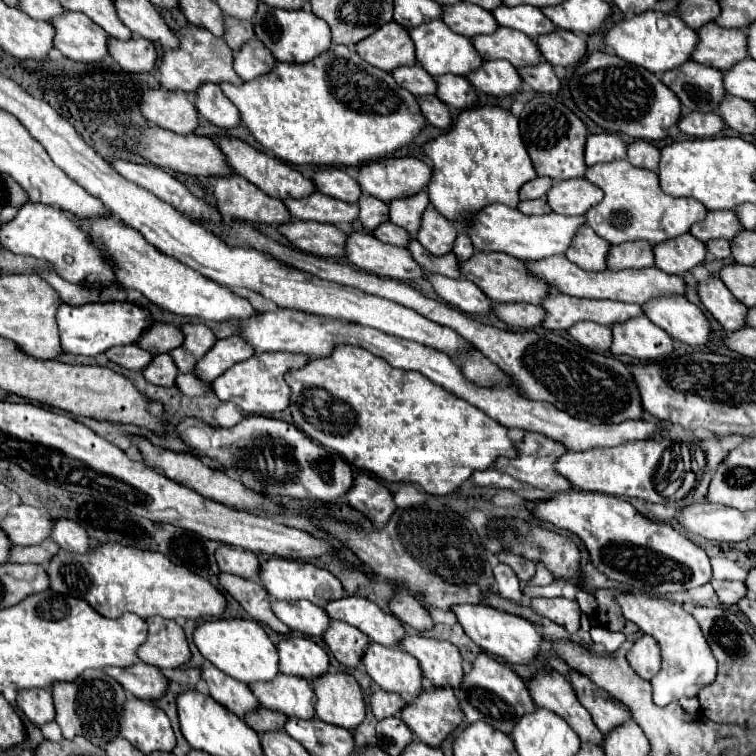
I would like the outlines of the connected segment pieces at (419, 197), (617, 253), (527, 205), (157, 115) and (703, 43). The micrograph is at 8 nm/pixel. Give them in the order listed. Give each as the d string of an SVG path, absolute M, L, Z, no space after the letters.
M419 191L411 197L401 197L389 201L389 219L391 223L399 225L401 229L407 229L407 233L415 235L421 225L421 215L429 205L429 197L425 191Z
M627 241L625 245L611 245L607 253L607 269L643 269L653 267L653 251L647 241Z
M535 199L535 201L521 201L517 205L517 209L525 215L545 215L545 213L551 213L549 205L545 199Z
M145 89L141 93L141 113L153 125L185 135L197 127L197 109L183 91Z
M711 21L697 29L697 37L699 41L691 61L701 65L725 71L747 57L747 37L743 29L723 29Z

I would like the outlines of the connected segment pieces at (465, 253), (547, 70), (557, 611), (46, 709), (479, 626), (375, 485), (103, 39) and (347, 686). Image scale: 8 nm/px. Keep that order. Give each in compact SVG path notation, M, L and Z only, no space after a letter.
M459 233L457 239L455 239L455 245L453 245L453 253L459 261L467 261L471 255L473 255L473 245L471 245L471 239L465 235L465 233Z
M547 61L533 67L521 67L517 69L517 73L537 93L557 93L561 89L561 81Z
M537 597L537 599L531 599L531 607L539 615L543 615L543 617L555 621L557 625L565 627L571 635L579 631L581 609L579 609L577 601L569 601L565 597L553 597L553 599Z
M23 689L17 691L17 707L37 727L55 719L55 707L49 689Z
M453 605L451 611L459 619L459 625L463 627L463 631L479 647L483 647L487 653L497 655L509 663L531 663L543 641L543 637L537 633L537 629L523 617L505 613L505 611L487 607L487 605Z
M359 473L353 479L353 489L349 489L347 501L351 507L367 515L377 529L383 529L391 513L397 509L389 489L367 473Z
M65 11L51 21L55 29L53 45L69 59L81 63L95 63L105 59L109 35L89 21L89 17L73 11Z
M325 673L325 677L317 677L317 681L311 681L313 691L315 691L315 717L325 721L325 723L333 723L337 727L345 727L345 729L353 729L357 727L363 717L365 717L365 701L363 701L363 693L359 683L347 675L347 673Z

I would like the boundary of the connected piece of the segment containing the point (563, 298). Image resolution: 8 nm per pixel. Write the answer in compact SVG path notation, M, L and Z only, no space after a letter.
M549 293L541 301L541 307L545 309L545 319L541 327L549 331L569 329L573 323L579 321L593 321L609 327L617 321L627 321L631 317L643 315L641 305L629 305L605 299L579 299L563 293Z

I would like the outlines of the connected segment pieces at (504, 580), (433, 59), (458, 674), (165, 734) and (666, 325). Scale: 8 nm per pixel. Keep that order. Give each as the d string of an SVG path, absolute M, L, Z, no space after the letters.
M497 563L493 567L493 577L495 577L495 589L501 597L505 597L509 601L515 601L515 603L523 601L523 595L519 591L519 579L513 573L511 567L507 567L503 563Z
M429 21L425 25L417 25L417 27L409 27L409 37L415 43L415 57L417 63L433 77L445 75L445 73L453 73L453 75L467 75L475 69L481 67L483 59L479 57L479 53L475 51L473 43L467 37L461 37L457 33L453 33L445 23L437 21Z
M405 635L399 647L419 661L423 677L435 687L459 687L463 679L463 665L461 653L453 643L423 635Z
M129 697L121 709L121 737L145 755L175 747L175 733L167 715L151 701L137 697Z
M661 295L643 305L645 317L667 331L673 339L693 347L705 345L711 333L703 311L689 303L683 295Z

